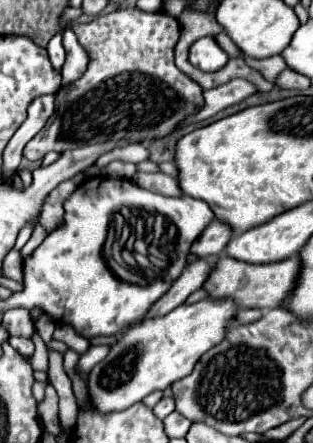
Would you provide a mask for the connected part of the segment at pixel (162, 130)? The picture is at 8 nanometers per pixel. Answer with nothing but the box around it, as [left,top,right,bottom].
[25,8,203,160]

